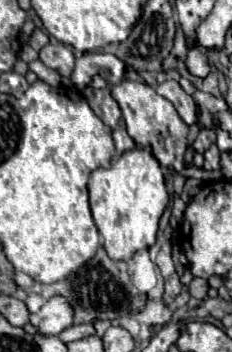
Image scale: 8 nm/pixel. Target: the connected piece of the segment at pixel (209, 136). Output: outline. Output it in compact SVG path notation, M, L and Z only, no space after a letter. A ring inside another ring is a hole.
M204 128L204 130L198 134L196 142L192 142L190 148L192 148L192 152L202 152L202 150L206 150L212 142L216 142L216 132Z

